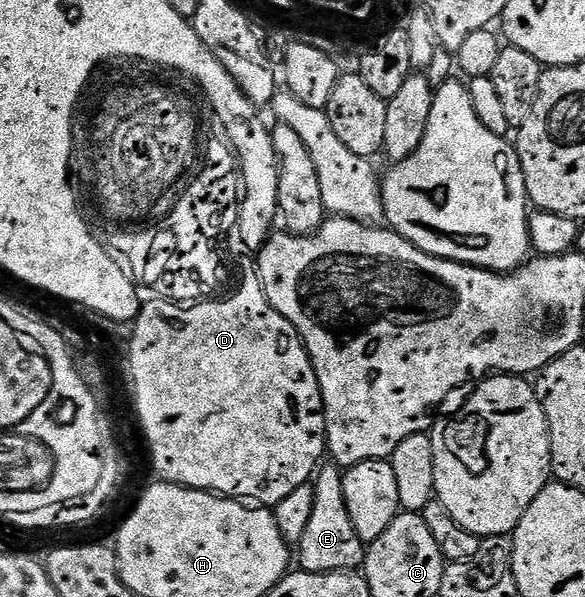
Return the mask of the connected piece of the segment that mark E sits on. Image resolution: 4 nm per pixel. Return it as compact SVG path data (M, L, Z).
M323 466L313 476L312 517L304 529L304 537L300 537L296 544L296 563L301 570L312 573L357 572L366 558L366 547L360 541L356 529L352 529L352 517L348 517L348 505L344 505L343 472L337 466L329 466Z

